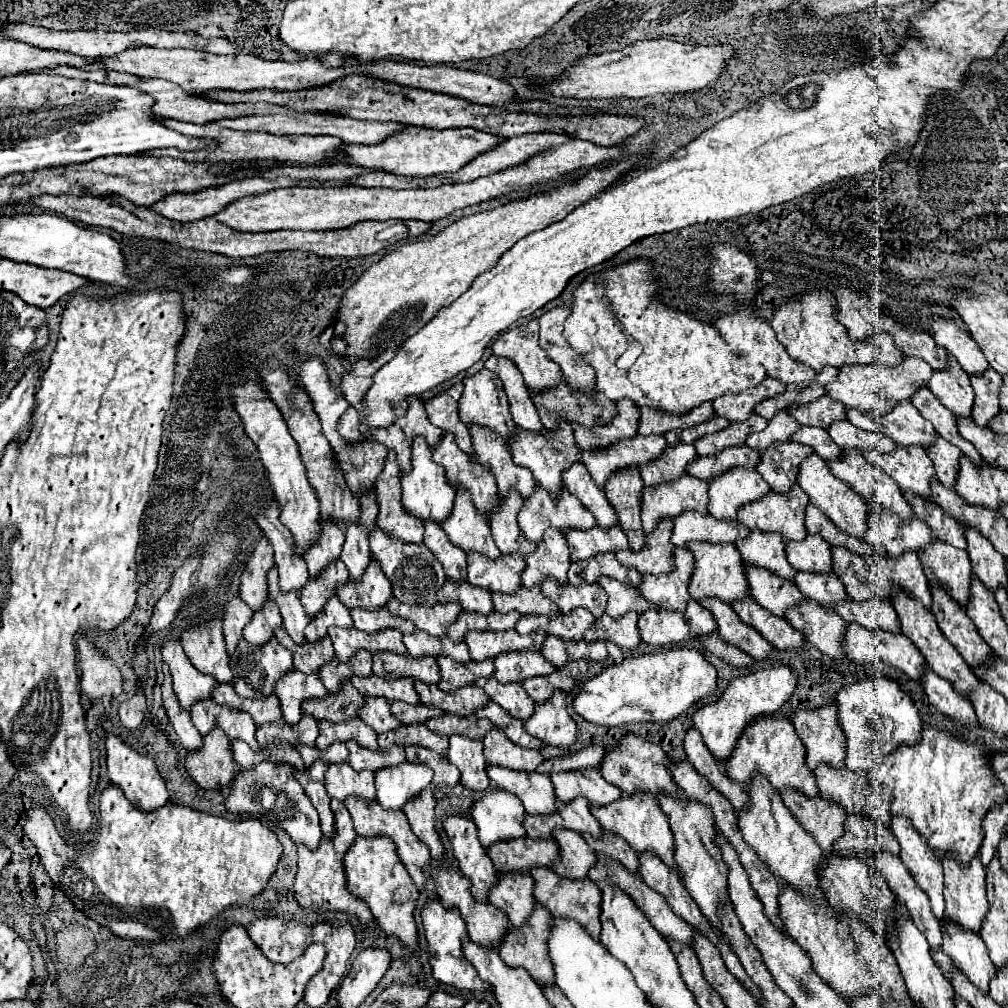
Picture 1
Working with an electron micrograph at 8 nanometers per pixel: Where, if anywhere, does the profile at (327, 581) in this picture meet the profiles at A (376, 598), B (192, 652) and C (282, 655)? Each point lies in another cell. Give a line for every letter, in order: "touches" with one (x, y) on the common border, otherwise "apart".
A: touches (340, 585)
B: apart
C: apart

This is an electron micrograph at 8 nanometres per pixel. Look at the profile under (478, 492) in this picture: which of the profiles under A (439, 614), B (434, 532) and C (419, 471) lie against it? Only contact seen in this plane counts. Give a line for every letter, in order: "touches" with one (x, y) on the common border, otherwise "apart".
A: apart
B: apart
C: touches (443, 468)

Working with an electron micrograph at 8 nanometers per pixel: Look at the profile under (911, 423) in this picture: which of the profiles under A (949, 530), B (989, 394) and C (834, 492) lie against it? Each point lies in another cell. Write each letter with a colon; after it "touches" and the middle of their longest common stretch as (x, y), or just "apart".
A: apart
B: apart
C: apart

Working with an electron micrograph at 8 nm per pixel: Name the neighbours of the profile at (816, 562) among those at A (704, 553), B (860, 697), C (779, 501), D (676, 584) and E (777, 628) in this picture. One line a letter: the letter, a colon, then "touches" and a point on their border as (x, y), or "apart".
A: apart
B: apart
C: touches (796, 540)
D: apart
E: apart

